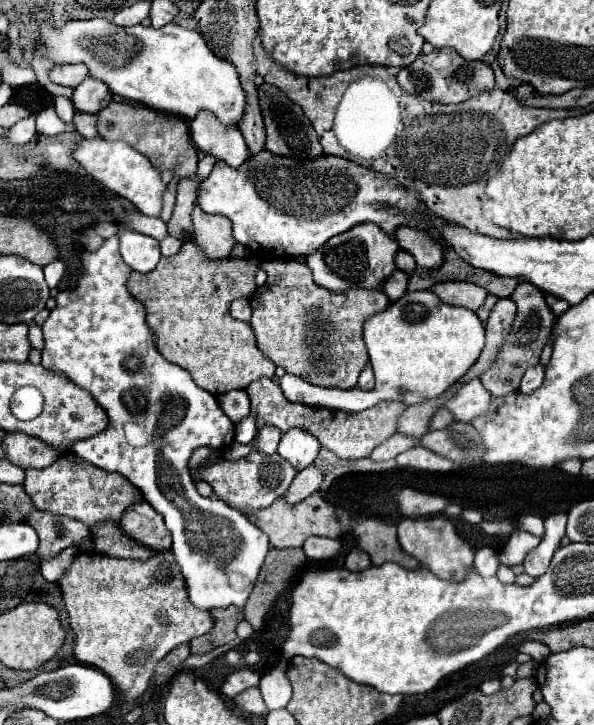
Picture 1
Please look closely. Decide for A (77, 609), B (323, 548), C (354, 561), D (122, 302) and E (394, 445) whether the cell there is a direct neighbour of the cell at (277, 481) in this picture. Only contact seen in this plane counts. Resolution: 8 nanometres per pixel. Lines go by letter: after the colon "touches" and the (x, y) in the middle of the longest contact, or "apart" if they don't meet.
A: apart
B: apart
C: apart
D: touches (229, 505)
E: apart

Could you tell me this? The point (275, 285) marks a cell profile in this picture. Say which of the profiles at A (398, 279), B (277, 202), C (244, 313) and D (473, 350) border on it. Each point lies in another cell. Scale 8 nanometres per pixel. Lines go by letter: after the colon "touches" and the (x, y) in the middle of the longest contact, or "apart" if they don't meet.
A: touches (386, 295)
B: touches (277, 258)
C: touches (251, 309)
D: touches (317, 385)

